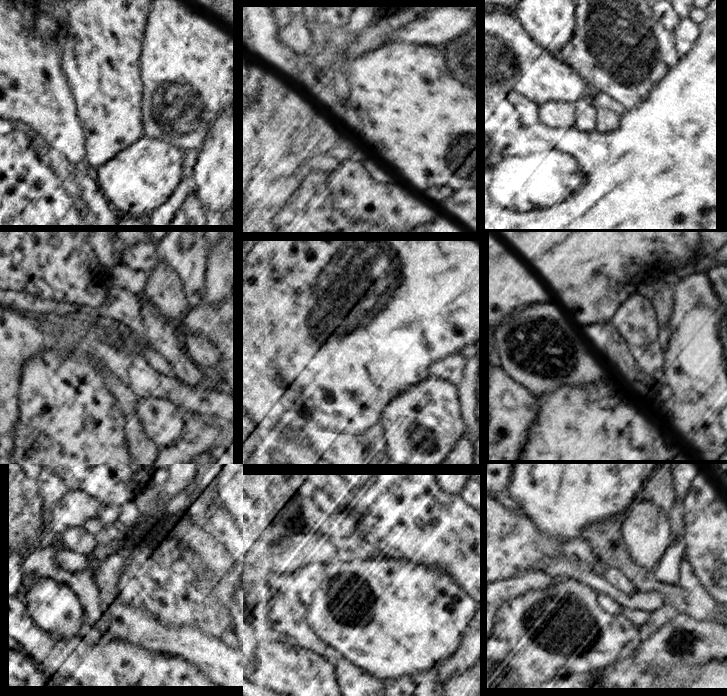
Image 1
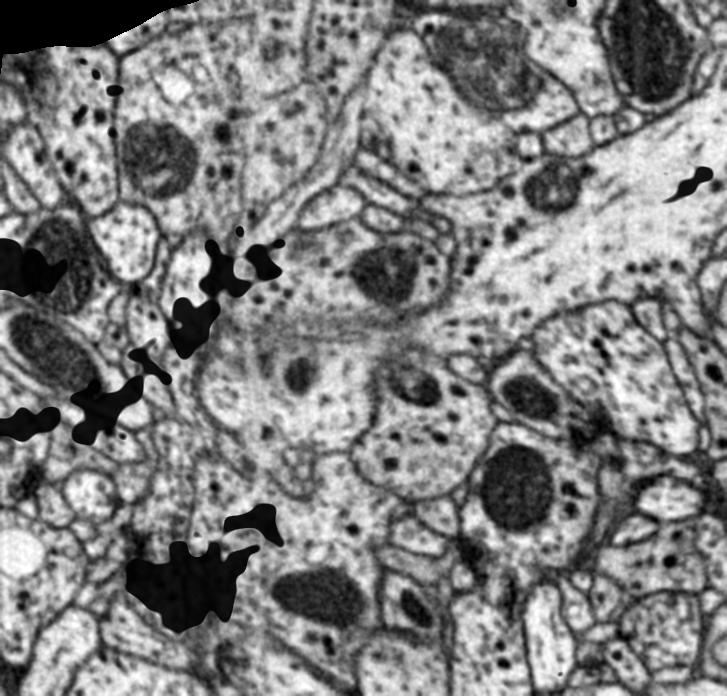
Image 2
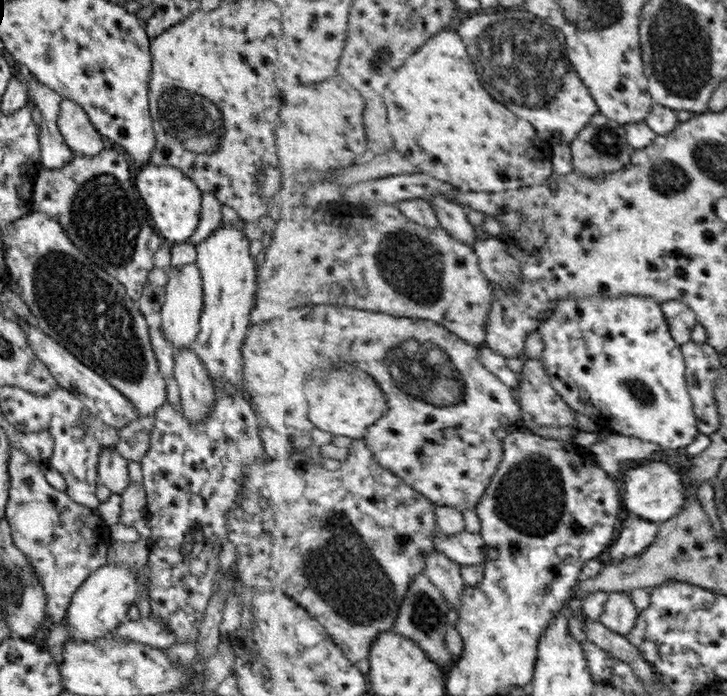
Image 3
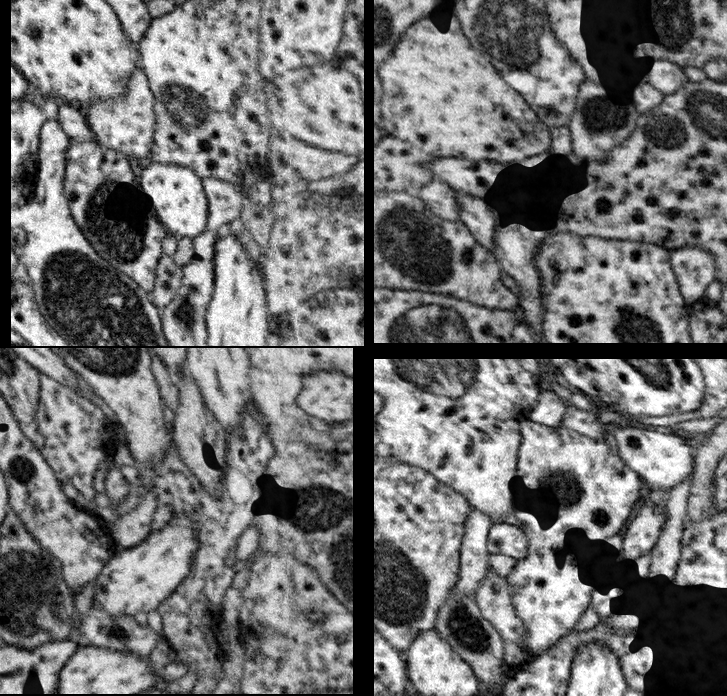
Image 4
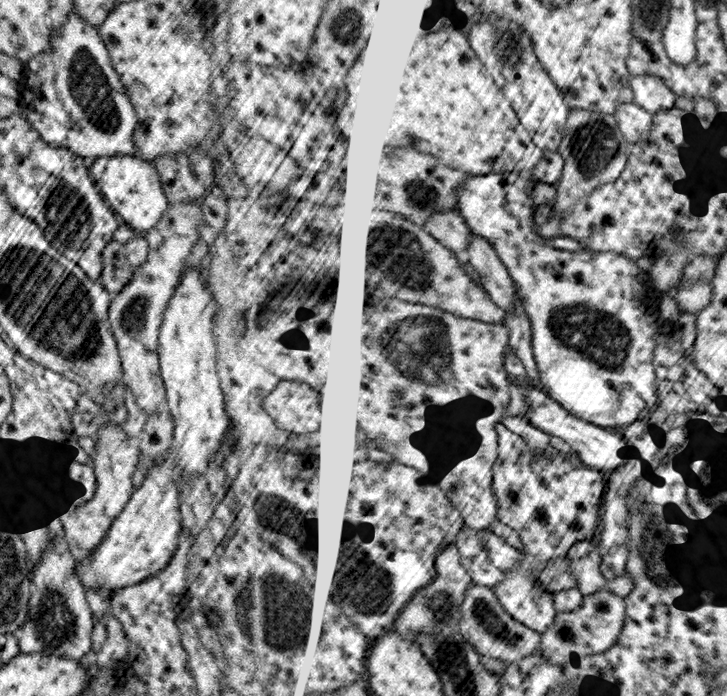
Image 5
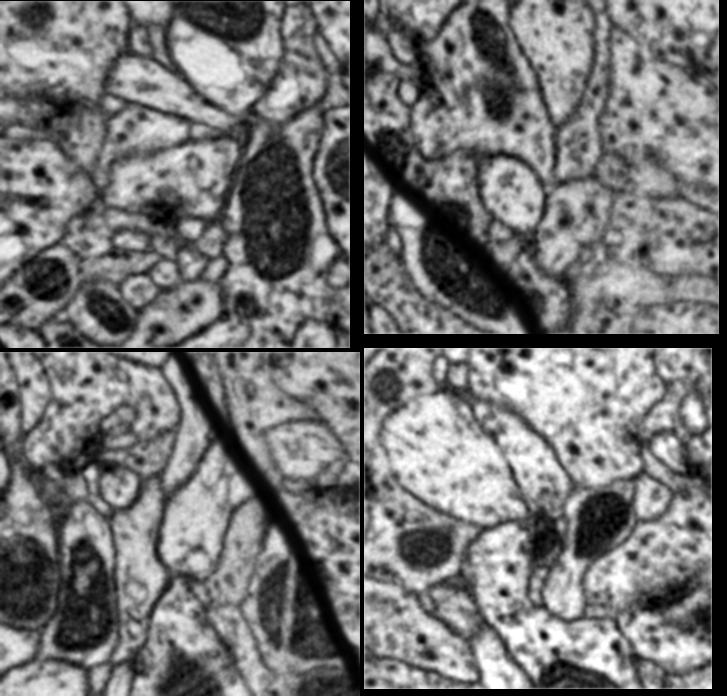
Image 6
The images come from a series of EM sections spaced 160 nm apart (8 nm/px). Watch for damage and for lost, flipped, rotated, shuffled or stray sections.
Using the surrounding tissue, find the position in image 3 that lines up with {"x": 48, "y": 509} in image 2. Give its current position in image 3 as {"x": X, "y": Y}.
{"x": 67, "y": 481}

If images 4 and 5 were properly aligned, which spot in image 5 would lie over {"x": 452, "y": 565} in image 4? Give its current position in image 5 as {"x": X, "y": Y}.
{"x": 420, "y": 562}

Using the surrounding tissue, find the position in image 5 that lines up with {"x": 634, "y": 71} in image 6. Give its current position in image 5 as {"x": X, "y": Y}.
{"x": 241, "y": 72}

